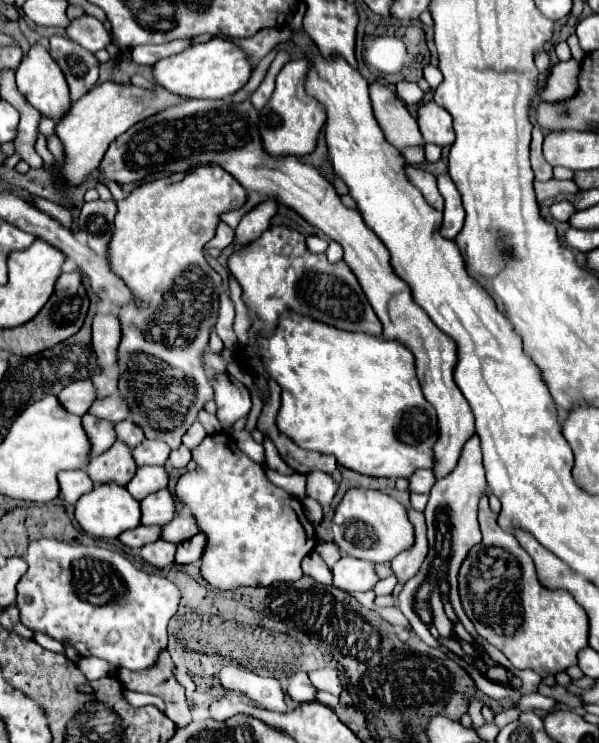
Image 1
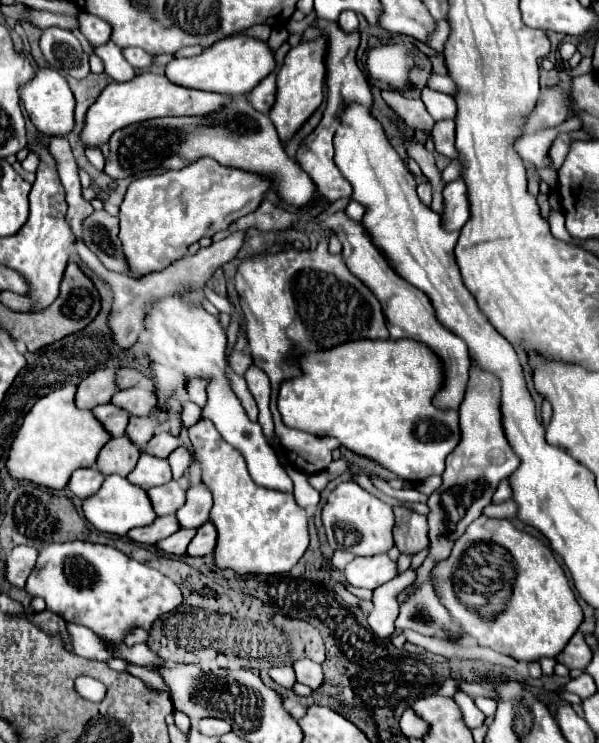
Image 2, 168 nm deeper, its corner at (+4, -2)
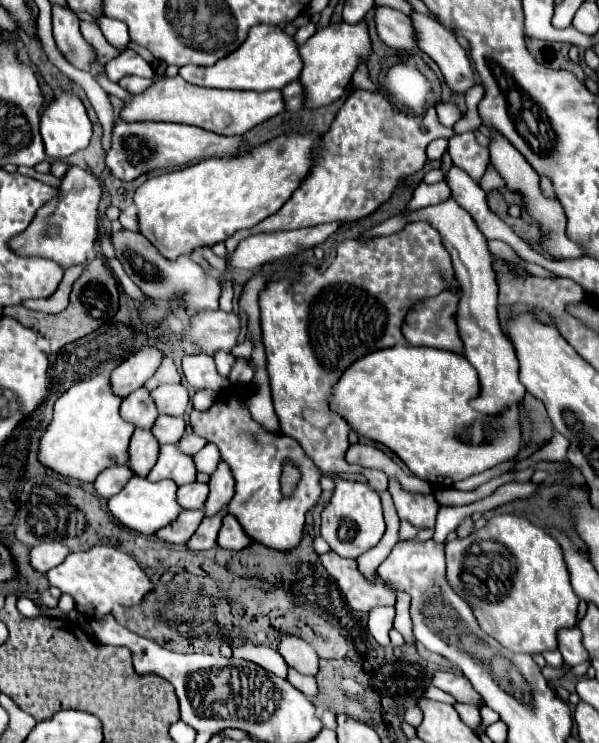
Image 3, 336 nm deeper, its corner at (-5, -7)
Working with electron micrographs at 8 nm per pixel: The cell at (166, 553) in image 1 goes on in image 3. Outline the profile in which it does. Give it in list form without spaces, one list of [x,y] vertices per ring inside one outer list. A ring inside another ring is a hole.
[[[228,509],[220,511],[218,515],[212,515],[212,517],[204,517],[204,521],[200,523],[200,527],[196,529],[196,533],[192,535],[192,539],[188,541],[188,547],[192,551],[208,551],[216,545],[216,537],[218,537],[218,531],[222,527],[222,519],[224,515],[228,513]]]

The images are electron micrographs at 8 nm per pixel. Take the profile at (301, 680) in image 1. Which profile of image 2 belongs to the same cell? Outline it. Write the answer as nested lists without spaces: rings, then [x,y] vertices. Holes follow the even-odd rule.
[[[275,666],[275,668],[269,670],[269,676],[271,676],[279,686],[289,688],[289,690],[293,690],[293,684],[297,682],[297,680],[295,680],[295,672],[293,672],[291,666]]]

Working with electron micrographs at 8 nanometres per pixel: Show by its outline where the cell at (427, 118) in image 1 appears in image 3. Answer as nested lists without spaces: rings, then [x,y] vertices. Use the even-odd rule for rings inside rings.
[[[472,131],[448,139],[448,153],[454,165],[464,169],[474,181],[478,181],[488,167],[488,149],[476,141]]]

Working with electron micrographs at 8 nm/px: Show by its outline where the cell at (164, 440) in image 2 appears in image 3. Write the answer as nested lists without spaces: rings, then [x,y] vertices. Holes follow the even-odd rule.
[[[186,433],[182,439],[180,439],[180,449],[184,451],[184,453],[188,453],[188,455],[194,455],[194,453],[198,453],[204,445],[206,445],[206,441],[204,441],[204,437],[196,437],[196,433]]]

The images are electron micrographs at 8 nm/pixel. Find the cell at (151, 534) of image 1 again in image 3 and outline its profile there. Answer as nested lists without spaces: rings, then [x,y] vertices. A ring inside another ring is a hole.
[[[194,509],[194,511],[182,511],[178,515],[178,519],[172,525],[166,525],[164,529],[160,529],[156,535],[168,543],[186,543],[194,531],[198,529],[198,525],[204,519],[204,511],[202,509]]]

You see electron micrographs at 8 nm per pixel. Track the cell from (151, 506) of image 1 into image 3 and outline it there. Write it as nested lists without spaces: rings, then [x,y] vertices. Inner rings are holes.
[[[188,483],[178,487],[178,503],[184,509],[204,509],[204,501],[208,499],[208,483]]]

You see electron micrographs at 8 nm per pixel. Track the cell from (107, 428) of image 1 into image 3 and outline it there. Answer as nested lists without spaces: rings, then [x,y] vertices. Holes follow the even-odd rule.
[[[146,387],[136,389],[134,393],[130,393],[124,403],[122,403],[122,417],[130,423],[134,423],[136,427],[144,427],[144,429],[152,429],[156,417],[160,415],[160,411],[156,409],[156,403],[152,401],[152,395]]]

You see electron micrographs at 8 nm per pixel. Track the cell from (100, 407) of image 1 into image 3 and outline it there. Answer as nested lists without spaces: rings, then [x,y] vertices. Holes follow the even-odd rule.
[[[160,385],[152,391],[152,397],[160,413],[166,415],[184,415],[192,405],[190,389],[184,385]]]

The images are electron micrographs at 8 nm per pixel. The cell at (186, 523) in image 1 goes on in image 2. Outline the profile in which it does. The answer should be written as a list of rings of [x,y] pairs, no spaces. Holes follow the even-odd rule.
[[[199,482],[187,490],[187,502],[175,514],[179,520],[179,528],[199,528],[209,520],[211,510],[211,492]]]

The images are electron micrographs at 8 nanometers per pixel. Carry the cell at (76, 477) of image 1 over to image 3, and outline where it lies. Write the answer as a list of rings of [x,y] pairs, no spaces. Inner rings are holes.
[[[116,465],[116,467],[110,467],[106,471],[102,471],[96,481],[94,481],[94,487],[96,487],[96,493],[100,497],[112,497],[116,493],[120,493],[120,489],[124,489],[124,485],[134,477],[132,469],[128,469],[128,465]]]

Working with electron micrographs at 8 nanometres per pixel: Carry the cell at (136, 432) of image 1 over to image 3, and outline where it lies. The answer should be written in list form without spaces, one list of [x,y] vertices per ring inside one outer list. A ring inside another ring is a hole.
[[[160,415],[156,419],[156,425],[152,427],[152,433],[160,441],[160,445],[164,445],[164,443],[178,443],[180,437],[186,433],[186,421],[184,421],[184,417]]]

